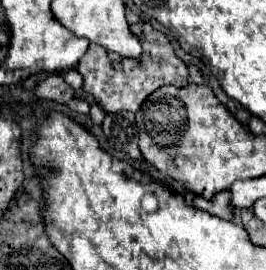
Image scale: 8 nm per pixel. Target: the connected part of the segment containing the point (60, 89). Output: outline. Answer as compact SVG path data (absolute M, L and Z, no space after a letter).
M49 75L35 87L35 95L41 101L55 101L55 103L69 103L73 99L73 89L63 81L61 75Z

